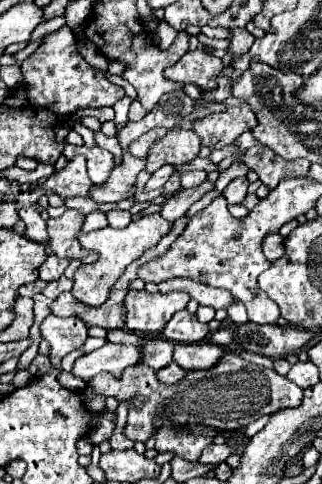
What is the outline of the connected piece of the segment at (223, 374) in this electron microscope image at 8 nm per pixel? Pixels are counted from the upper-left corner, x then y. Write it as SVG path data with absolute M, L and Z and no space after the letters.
M226 352L214 368L208 370L188 370L182 380L176 384L164 384L156 378L152 368L146 364L134 364L122 372L120 378L114 374L102 372L90 380L94 392L102 396L116 396L118 400L134 398L128 412L126 436L134 442L146 442L154 428L154 416L170 418L174 424L204 424L218 430L244 430L250 422L258 420L264 414L274 414L278 410L298 406L302 400L302 388L290 382L286 376L276 374L276 370L258 368L246 362L240 354Z

